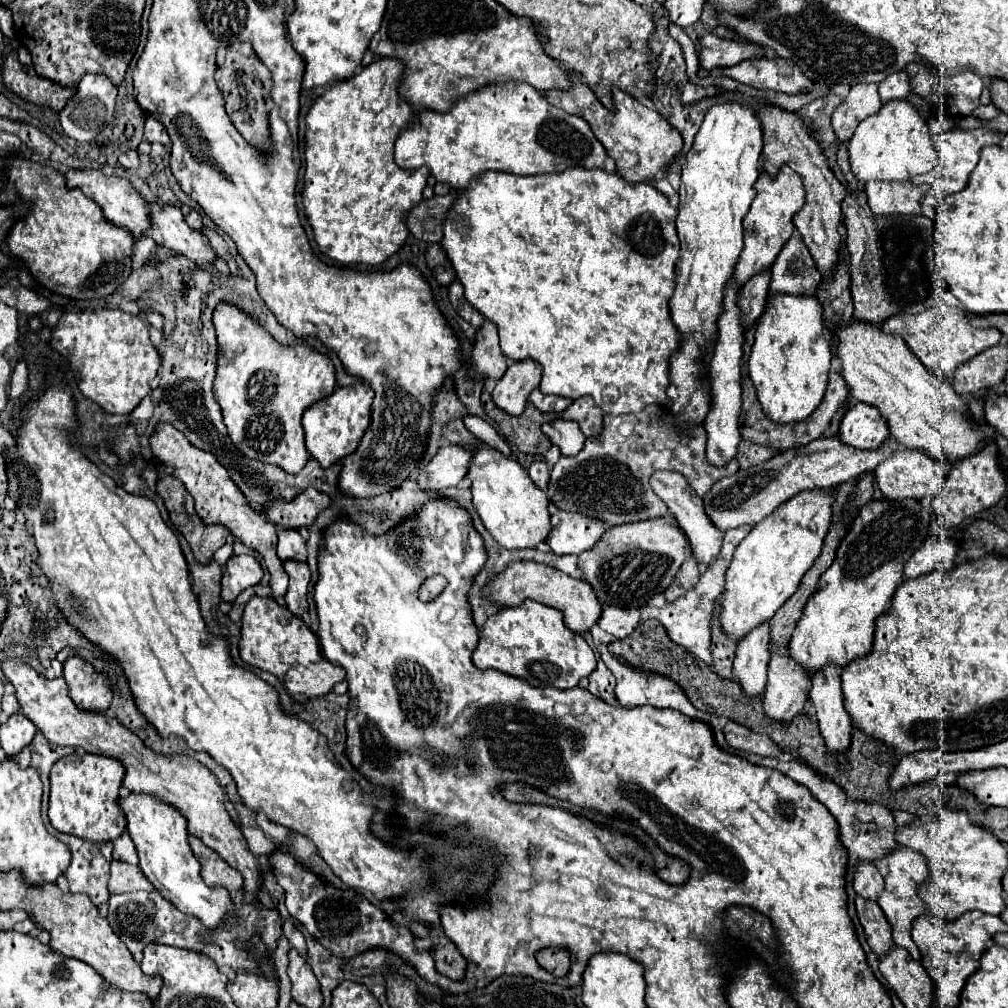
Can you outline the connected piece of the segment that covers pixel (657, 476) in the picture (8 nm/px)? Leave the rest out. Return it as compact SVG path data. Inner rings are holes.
M659 470L659 472L655 472L651 476L651 486L657 492L657 496L669 506L669 512L677 518L679 526L687 534L697 564L705 568L705 566L709 566L709 562L717 560L719 558L719 552L721 552L721 544L723 544L723 532L711 522L711 518L707 516L707 512L703 508L703 500L689 488L687 480L679 472Z

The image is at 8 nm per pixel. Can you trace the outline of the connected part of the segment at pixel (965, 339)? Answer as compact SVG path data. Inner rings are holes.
M937 302L931 308L927 308L921 314L897 314L883 322L883 330L895 336L901 336L911 352L923 362L929 370L941 370L945 378L953 376L959 366L981 354L983 350L995 346L1001 340L1001 332L997 328L985 328L977 330L967 324L969 312L963 308L949 308L945 302Z

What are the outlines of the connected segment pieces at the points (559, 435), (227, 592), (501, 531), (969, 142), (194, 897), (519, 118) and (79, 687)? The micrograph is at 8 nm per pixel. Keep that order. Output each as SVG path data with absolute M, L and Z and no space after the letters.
M563 418L549 420L541 424L541 432L555 446L559 446L563 456L575 456L577 452L581 452L583 442L585 442L585 436L579 430L579 424L575 424L575 420L563 420Z
M231 556L223 568L221 598L233 602L245 588L259 584L263 574L261 564L253 556Z
M477 446L467 448L475 452L467 474L473 482L471 484L473 504L491 536L503 548L509 550L529 550L543 544L553 530L551 516L547 510L549 506L547 494L539 490L533 484L533 480L529 480L529 476L525 474L523 466L517 460L505 458L493 448L477 448Z
M953 128L949 132L943 132L943 134L937 134L933 136L933 144L937 148L937 164L931 172L927 174L921 174L921 176L913 176L911 182L913 184L929 184L931 190L925 194L925 202L931 204L933 208L939 206L939 202L949 196L949 194L955 194L955 192L961 192L965 186L967 186L967 180L969 180L969 174L973 172L973 168L977 166L977 160L979 160L979 152L983 146L987 144L995 144L1001 140L1001 134L995 132L995 130L985 130L985 128L977 128L977 130L961 130L961 128Z
M129 794L119 800L119 808L127 818L127 832L139 852L139 866L147 880L181 912L197 916L207 928L227 922L233 902L225 888L209 888L201 878L201 862L189 846L187 818L181 812L151 794Z
M509 82L485 86L479 92L469 94L469 98L461 98L447 114L433 110L421 112L419 122L409 126L397 138L395 160L405 170L427 166L437 182L447 182L455 190L465 190L475 176L487 170L501 170L509 174L549 174L563 172L569 166L603 168L607 152L581 116L567 114L565 110L549 104L547 98L533 86Z
M69 656L63 664L63 678L69 686L69 696L79 710L107 712L113 700L107 678L93 670L91 664L77 656Z

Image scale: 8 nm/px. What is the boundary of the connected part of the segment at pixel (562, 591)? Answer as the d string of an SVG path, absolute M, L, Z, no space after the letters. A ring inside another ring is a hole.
M513 562L509 564L491 584L489 584L489 596L491 600L495 600L501 606L519 606L523 600L531 598L537 600L545 606L557 608L565 614L565 624L569 630L577 632L577 634L585 634L589 632L601 618L603 606L597 600L597 596L593 594L593 588L579 578L573 578L561 570L555 570L547 564L539 564L539 562Z

